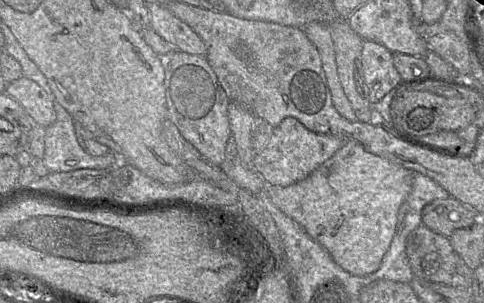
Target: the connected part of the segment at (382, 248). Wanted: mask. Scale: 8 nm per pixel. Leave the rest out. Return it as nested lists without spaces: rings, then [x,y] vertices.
[[[345,141],[343,146],[305,179],[281,187],[267,184],[272,202],[295,220],[347,272],[365,276],[378,270],[388,251],[398,220],[398,211],[411,192],[414,172],[385,158],[368,152],[357,141]]]

